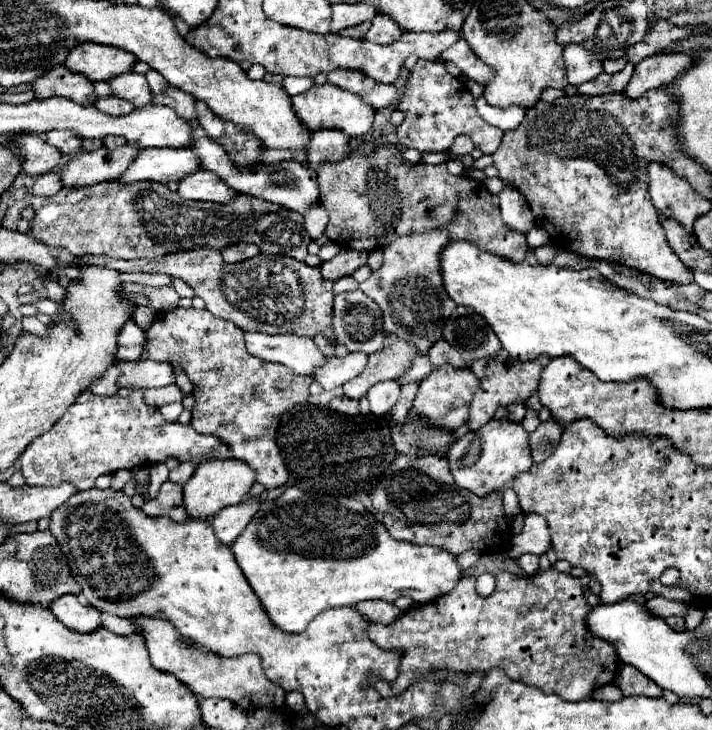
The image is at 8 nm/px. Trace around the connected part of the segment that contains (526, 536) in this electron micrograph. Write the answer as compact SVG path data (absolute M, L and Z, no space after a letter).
M528 515L522 533L510 537L508 555L512 555L512 559L516 561L524 553L546 553L548 547L550 547L550 533L544 517Z

